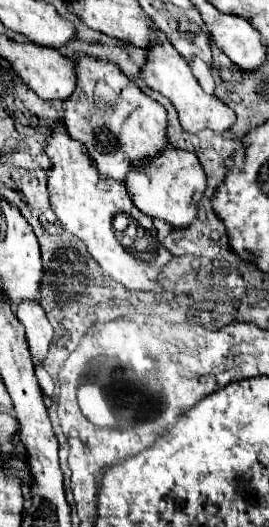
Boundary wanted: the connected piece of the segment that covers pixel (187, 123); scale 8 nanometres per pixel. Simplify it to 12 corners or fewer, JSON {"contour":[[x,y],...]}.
{"contour":[[159,30],[139,76],[187,132],[225,132],[235,112],[203,92]]}

